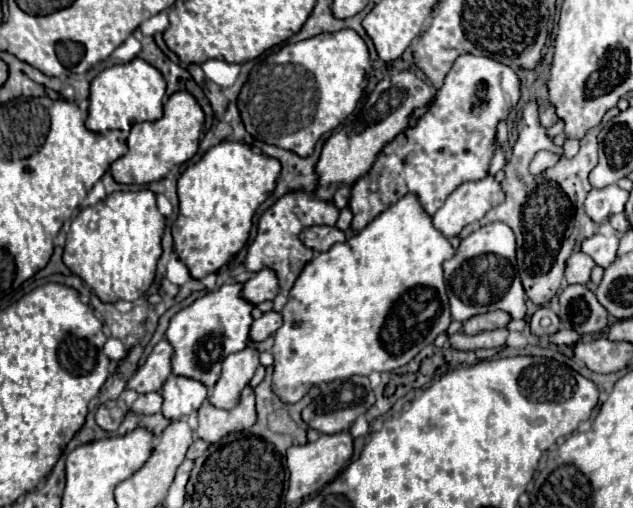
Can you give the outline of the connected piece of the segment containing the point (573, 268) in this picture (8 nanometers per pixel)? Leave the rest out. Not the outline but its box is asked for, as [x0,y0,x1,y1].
[566,252,596,284]

